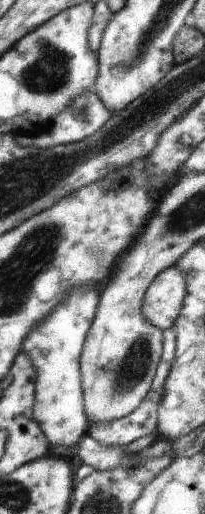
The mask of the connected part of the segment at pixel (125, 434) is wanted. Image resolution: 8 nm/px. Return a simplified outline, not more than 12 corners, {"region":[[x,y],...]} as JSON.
{"region":[[174,330],[164,345],[147,396],[131,414],[111,424],[89,425],[102,445],[131,444],[158,428],[158,406],[174,356]]}

